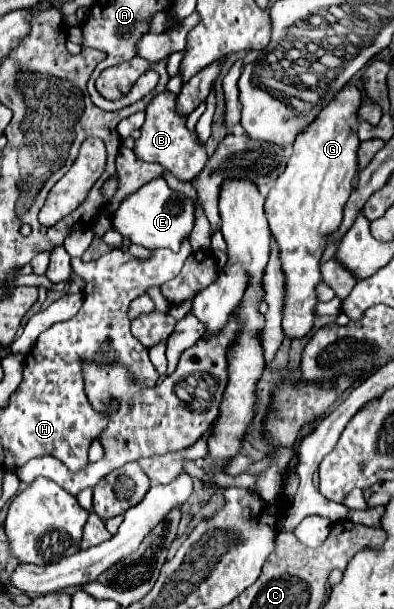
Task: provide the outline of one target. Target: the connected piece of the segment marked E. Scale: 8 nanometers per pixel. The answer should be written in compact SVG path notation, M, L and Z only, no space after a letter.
M155 178L125 198L111 222L121 236L131 238L135 244L145 248L169 248L177 252L181 242L191 236L195 226L195 200L173 192L163 178Z

